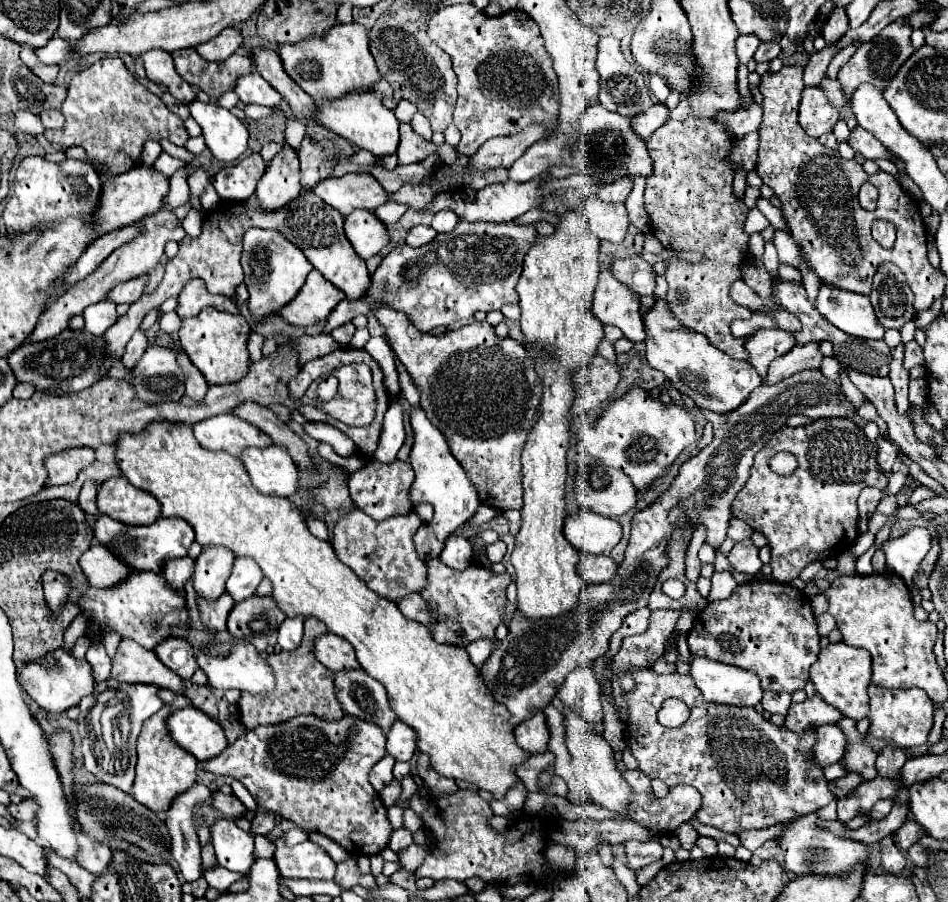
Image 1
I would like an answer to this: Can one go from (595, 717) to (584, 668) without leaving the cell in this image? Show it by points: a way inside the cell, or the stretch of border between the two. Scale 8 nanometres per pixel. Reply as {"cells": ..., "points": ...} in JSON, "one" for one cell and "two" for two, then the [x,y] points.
{"cells":"one","points":[[590,693]]}

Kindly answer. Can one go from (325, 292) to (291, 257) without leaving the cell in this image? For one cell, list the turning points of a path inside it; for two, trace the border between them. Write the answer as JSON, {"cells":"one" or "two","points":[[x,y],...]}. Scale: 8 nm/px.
{"cells":"two","points":[[280,314],[281,309],[285,305],[292,303],[297,298],[301,287],[305,284],[309,273],[314,268]]}

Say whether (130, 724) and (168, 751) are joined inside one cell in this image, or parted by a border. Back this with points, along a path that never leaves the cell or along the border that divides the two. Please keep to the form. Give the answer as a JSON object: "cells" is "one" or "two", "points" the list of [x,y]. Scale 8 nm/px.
{"cells":"two","points":[[132,795],[138,759],[136,742],[138,741],[139,733],[144,722],[155,715],[164,704]]}

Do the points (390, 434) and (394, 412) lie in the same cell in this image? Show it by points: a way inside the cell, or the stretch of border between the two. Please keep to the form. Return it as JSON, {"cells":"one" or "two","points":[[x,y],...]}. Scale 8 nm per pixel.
{"cells":"one","points":[[393,423]]}

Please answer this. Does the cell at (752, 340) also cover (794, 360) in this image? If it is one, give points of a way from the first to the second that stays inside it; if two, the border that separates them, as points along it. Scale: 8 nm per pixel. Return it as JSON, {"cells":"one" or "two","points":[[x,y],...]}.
{"cells":"two","points":[[766,384],[770,364],[777,357],[781,357],[781,355],[785,355],[785,353],[794,349],[795,345],[798,344]]}

